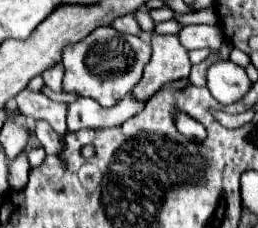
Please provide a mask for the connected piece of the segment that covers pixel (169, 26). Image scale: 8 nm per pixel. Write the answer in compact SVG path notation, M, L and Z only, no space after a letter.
M172 19L172 21L164 21L164 23L158 23L156 25L156 29L154 29L154 33L156 35L176 35L180 31L180 25L176 23L176 19Z

